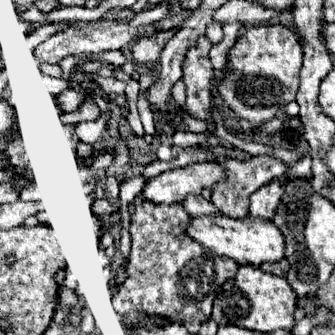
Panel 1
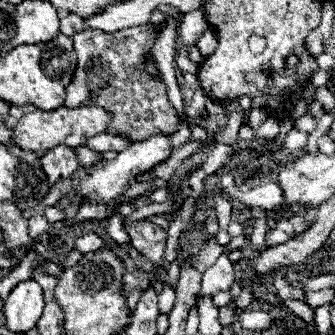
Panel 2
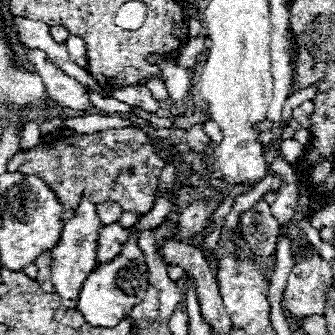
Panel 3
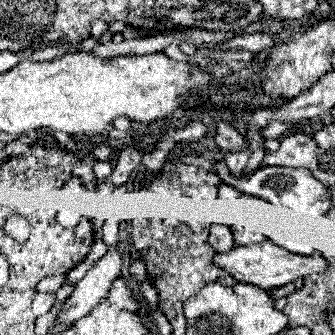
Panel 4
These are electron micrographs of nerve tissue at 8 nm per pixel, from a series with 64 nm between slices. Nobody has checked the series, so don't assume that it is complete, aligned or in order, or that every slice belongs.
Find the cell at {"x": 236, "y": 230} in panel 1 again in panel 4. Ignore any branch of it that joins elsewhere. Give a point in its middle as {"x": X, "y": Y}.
{"x": 269, "y": 266}

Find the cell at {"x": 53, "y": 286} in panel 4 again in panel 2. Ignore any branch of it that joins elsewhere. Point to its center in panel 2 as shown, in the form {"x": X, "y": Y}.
{"x": 207, "y": 41}

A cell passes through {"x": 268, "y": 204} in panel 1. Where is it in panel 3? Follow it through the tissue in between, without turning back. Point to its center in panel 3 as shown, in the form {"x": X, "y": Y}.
{"x": 111, "y": 238}

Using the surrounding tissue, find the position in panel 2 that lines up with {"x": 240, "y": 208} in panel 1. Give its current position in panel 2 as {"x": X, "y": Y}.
{"x": 78, "y": 156}

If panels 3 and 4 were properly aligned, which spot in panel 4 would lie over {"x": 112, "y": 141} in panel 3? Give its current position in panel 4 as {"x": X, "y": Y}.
{"x": 145, "y": 237}

